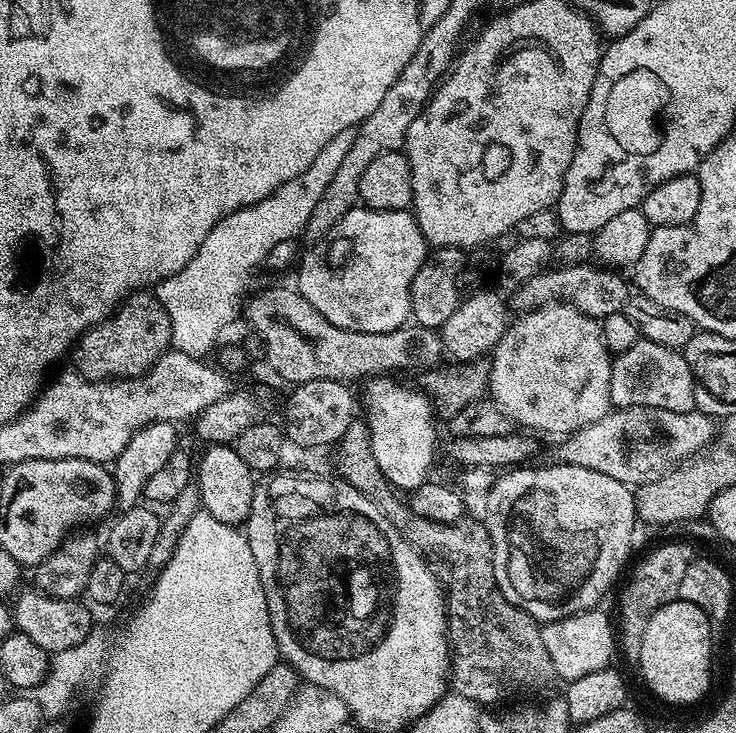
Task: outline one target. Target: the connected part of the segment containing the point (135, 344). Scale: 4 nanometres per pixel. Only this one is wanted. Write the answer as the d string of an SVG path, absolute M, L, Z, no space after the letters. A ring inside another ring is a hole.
M137 290L100 324L87 328L70 352L75 371L87 380L129 380L148 372L172 342L170 314L151 291Z

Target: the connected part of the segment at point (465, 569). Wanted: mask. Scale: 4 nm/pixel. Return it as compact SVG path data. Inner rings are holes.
M352 423L344 437L341 438L335 452L337 454L336 468L340 471L337 472L339 479L354 486L354 490L358 490L363 496L376 503L378 510L382 510L382 514L386 514L386 518L390 518L390 522L396 527L398 534L402 534L402 538L406 538L406 542L431 564L432 571L436 573L446 593L448 631L450 633L448 646L450 649L451 691L472 700L477 706L482 706L490 698L508 702L513 699L511 696L527 697L524 696L527 692L536 692L539 688L546 687L551 680L555 681L557 675L554 670L554 662L550 662L550 654L542 642L541 625L533 616L511 604L502 594L502 590L494 578L492 543L488 527L479 519L465 518L453 524L443 524L434 522L430 518L422 518L422 514L418 514L412 509L411 503L404 501L403 504L399 500L401 497L391 487L385 486L383 483L376 484L378 469L372 453L372 436L368 432L367 423Z

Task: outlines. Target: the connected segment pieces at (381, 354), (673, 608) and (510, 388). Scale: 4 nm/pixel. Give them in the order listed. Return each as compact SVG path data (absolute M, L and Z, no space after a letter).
M292 288L257 291L247 297L242 308L243 319L248 319L247 327L266 342L267 367L272 367L291 385L326 380L349 383L358 378L364 380L381 374L396 374L396 371L435 369L441 363L440 356L445 355L439 331L405 326L396 332L374 334L339 328L331 324L303 292Z
M679 598L663 604L646 622L638 659L648 688L668 704L696 704L712 684L712 639L708 616L694 602Z
M567 302L547 304L533 312L523 313L519 319L516 325L513 323L507 329L490 353L488 392L492 403L506 413L513 425L524 430L541 428L544 432L553 432L556 438L598 422L598 418L609 412L612 404L610 378L613 357L600 329L601 321L595 316L582 314Z

